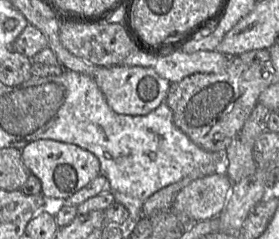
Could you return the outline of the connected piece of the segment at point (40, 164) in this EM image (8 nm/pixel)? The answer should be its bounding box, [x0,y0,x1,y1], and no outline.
[21,139,100,202]

